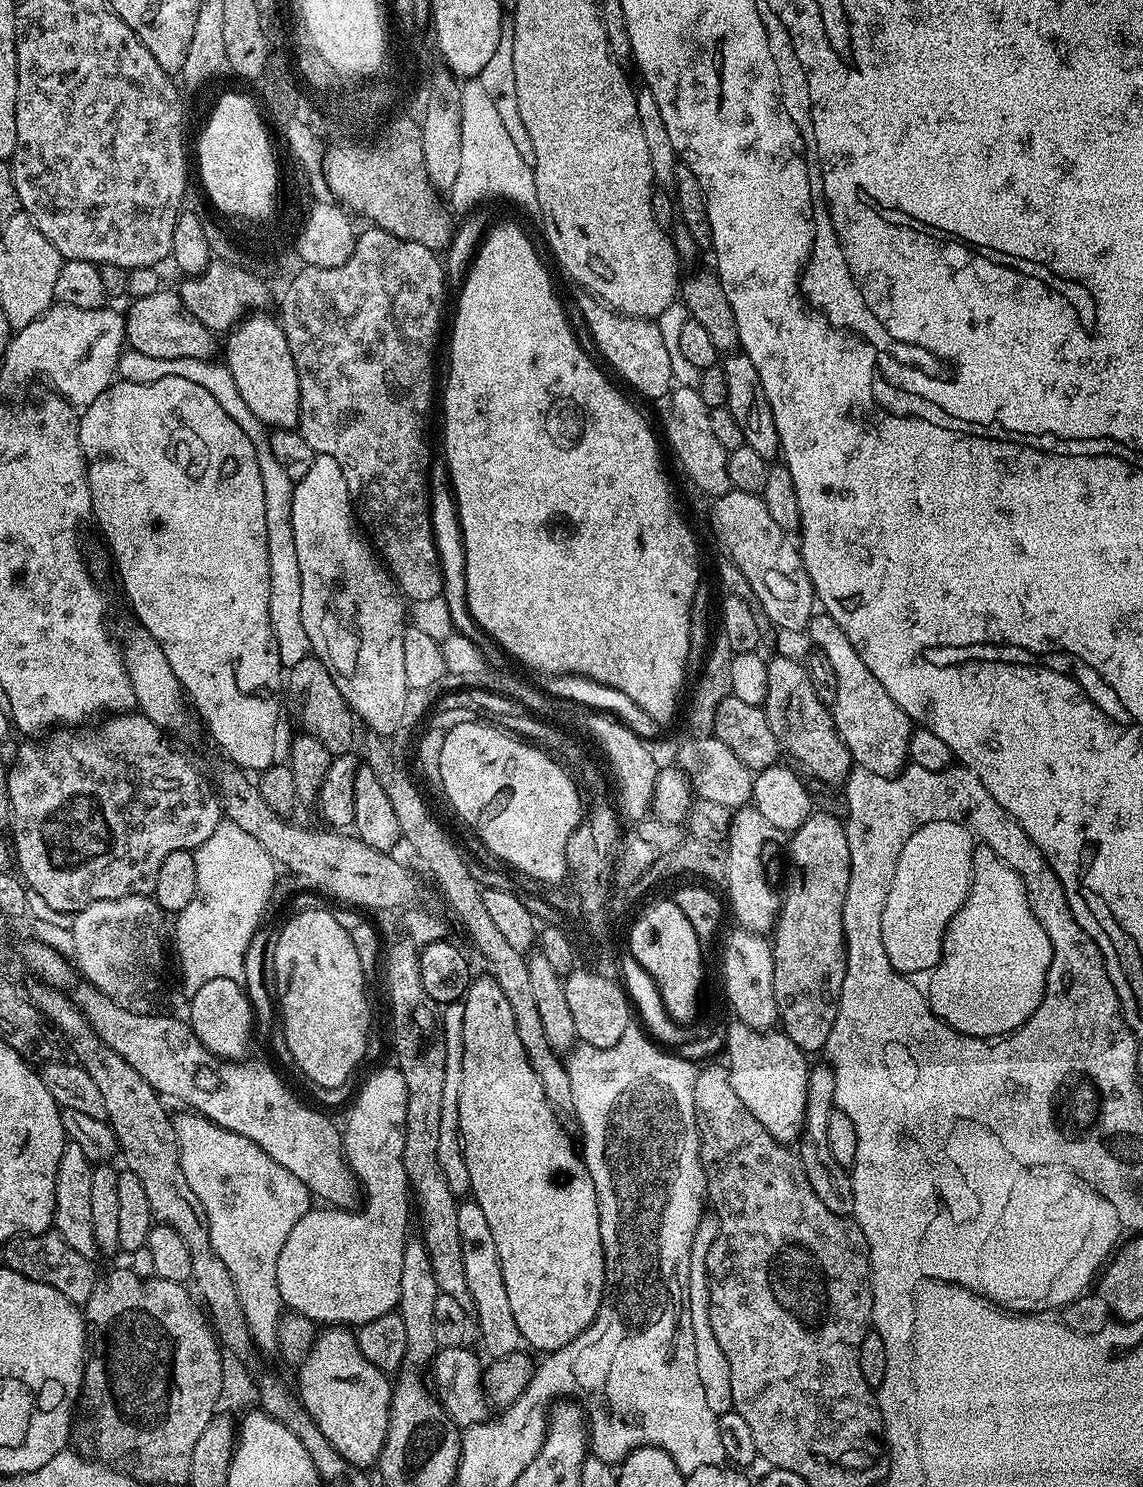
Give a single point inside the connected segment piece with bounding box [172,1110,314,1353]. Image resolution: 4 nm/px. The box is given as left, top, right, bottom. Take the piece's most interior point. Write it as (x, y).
(250, 1203)

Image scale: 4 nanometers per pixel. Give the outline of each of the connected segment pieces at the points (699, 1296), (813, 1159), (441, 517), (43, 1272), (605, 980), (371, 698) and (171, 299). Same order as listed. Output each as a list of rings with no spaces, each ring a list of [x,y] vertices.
[[[705,1214],[698,1222],[698,1230],[694,1230],[694,1242],[690,1246],[688,1305],[690,1306],[690,1326],[694,1330],[694,1354],[698,1358],[698,1376],[702,1378],[702,1388],[706,1390],[706,1402],[709,1403],[710,1410],[714,1410],[717,1414],[724,1414],[724,1412],[733,1411],[730,1362],[726,1362],[726,1354],[722,1354],[722,1346],[718,1346],[718,1338],[714,1338],[714,1330],[710,1330],[710,1286],[706,1266],[710,1246],[718,1238],[719,1233],[720,1220],[714,1214]]]
[[[813,1063],[808,1069],[808,1089],[806,1090],[806,1114],[804,1128],[800,1131],[798,1155],[802,1170],[806,1170],[806,1178],[810,1178],[810,1186],[814,1186],[814,1194],[834,1214],[851,1217],[854,1210],[854,1186],[849,1169],[838,1166],[834,1162],[834,1154],[830,1154],[830,1142],[826,1138],[830,1114],[836,1103],[836,1070],[831,1063]]]
[[[433,463],[430,469],[430,499],[432,502],[432,533],[436,539],[436,549],[440,559],[440,569],[444,579],[443,597],[450,610],[450,622],[453,629],[460,632],[484,655],[485,661],[492,666],[500,666],[506,660],[506,653],[472,616],[468,609],[466,594],[466,554],[464,553],[464,535],[460,529],[460,515],[456,509],[456,498],[452,495],[452,485],[448,479],[448,469],[443,463]]]
[[[49,1230],[42,1234],[25,1234],[10,1238],[2,1245],[4,1252],[3,1267],[22,1274],[26,1279],[42,1282],[46,1286],[54,1286],[70,1303],[84,1305],[94,1294],[94,1286],[98,1279],[98,1271],[89,1257],[78,1254],[60,1237],[59,1232]]]
[[[583,966],[577,967],[575,970],[563,977],[564,989],[566,990],[566,1002],[570,1005],[570,1014],[574,1017],[574,1028],[576,1035],[583,1043],[594,1046],[595,1048],[609,1048],[618,1042],[618,1038],[622,1038],[622,1034],[626,1034],[626,1030],[633,1023],[634,1012],[630,1007],[630,1001],[627,992],[619,983],[616,984],[611,980],[611,975],[602,974],[599,976],[596,972],[587,972]]]
[[[317,454],[314,462],[310,462],[310,470],[306,470],[301,480],[295,481],[292,529],[298,570],[302,573],[302,626],[314,630],[324,665],[330,670],[330,678],[334,678],[334,686],[338,686],[338,694],[342,694],[352,709],[353,717],[361,725],[364,723],[363,727],[367,730],[395,737],[401,731],[400,723],[409,690],[403,649],[406,600],[373,545],[366,539],[354,515],[352,495],[348,493],[342,466],[338,466],[334,458]]]
[[[161,290],[154,294],[146,294],[146,298],[132,300],[129,305],[124,317],[124,338],[131,351],[146,354],[146,358],[154,358],[155,360],[173,360],[174,358],[207,360],[213,355],[213,333],[209,332],[206,326],[202,326],[202,322],[198,318],[194,318],[184,309],[179,291],[167,292],[167,290]]]

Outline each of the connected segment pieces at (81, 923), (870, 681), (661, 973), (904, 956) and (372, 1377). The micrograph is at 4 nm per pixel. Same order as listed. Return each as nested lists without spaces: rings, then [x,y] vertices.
[[[123,896],[90,902],[81,912],[72,916],[75,967],[87,983],[106,994],[120,1008],[131,1012],[152,1012],[156,995],[164,984],[164,936],[160,927],[166,920],[152,896]]]
[[[823,614],[813,615],[806,636],[813,640],[815,651],[830,658],[834,675],[838,677],[838,698],[830,706],[834,726],[844,745],[850,750],[855,767],[865,768],[879,776],[899,776],[909,763],[908,747],[914,731],[914,721],[886,694],[886,686],[866,670],[858,650],[850,646],[850,638],[842,634],[838,622]]]
[[[672,904],[659,905],[632,933],[632,949],[640,955],[640,964],[654,978],[658,994],[672,1017],[681,1022],[695,1021],[696,1003],[700,1000],[700,983],[704,980],[706,959],[700,952],[698,936],[686,918],[685,909],[676,911]]]
[[[930,821],[907,839],[883,907],[880,931],[881,945],[896,972],[915,976],[936,967],[947,926],[968,898],[975,845],[966,824],[956,821]]]
[[[328,1326],[324,1333],[315,1337],[314,1343],[309,1347],[308,1355],[300,1361],[296,1376],[298,1397],[303,1408],[314,1418],[318,1430],[326,1434],[326,1442],[346,1458],[355,1468],[371,1469],[380,1459],[380,1451],[386,1438],[388,1429],[388,1410],[392,1401],[393,1381],[378,1366],[366,1362],[362,1350],[358,1346],[355,1335],[344,1326]]]

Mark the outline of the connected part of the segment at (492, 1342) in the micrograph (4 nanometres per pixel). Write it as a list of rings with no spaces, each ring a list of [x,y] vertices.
[[[464,1198],[457,1203],[458,1210],[458,1238],[462,1242],[462,1270],[466,1270],[466,1286],[470,1290],[470,1298],[476,1307],[474,1320],[480,1323],[480,1336],[484,1339],[484,1348],[489,1357],[505,1356],[517,1351],[522,1341],[518,1322],[514,1322],[514,1313],[510,1310],[510,1297],[506,1294],[506,1282],[502,1278],[502,1266],[498,1258],[498,1246],[494,1246],[494,1234],[486,1222],[486,1214],[482,1214],[482,1206],[471,1198]]]

